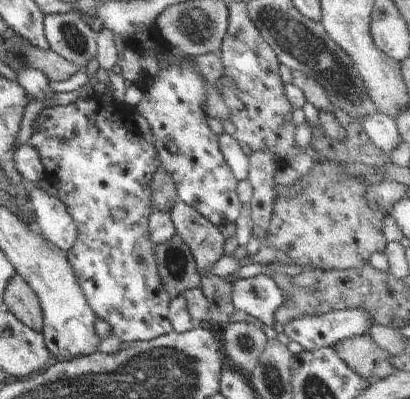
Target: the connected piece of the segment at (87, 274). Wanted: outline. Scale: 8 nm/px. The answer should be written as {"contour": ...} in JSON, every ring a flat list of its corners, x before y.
{"contour":[[92,93,88,99,77,100,75,103,70,103,67,106,45,107,41,110,38,118,36,118,37,126,33,134,29,138,27,144,31,145,39,153,40,159,44,164,47,174,58,176,57,180,61,182,63,188,61,192,65,197,62,198,63,204,66,204,69,214,76,222,78,230,77,242,71,250,65,252,69,264,75,271,79,286,82,288,83,294,86,296,87,302,95,311,95,314,105,322,109,323,113,335,120,339,123,343,137,343,139,341,147,342,151,339,156,339,161,335,169,334,174,330,171,321,169,320,169,303,172,301,172,296,166,291,163,286,156,262,157,243,151,240,148,229,148,216,152,211,152,192,151,183,154,178,154,172,160,164,160,158,155,150,154,143,147,141,141,136,138,126,135,124,132,113,120,108,120,104,114,100,112,96,96,95]]}

